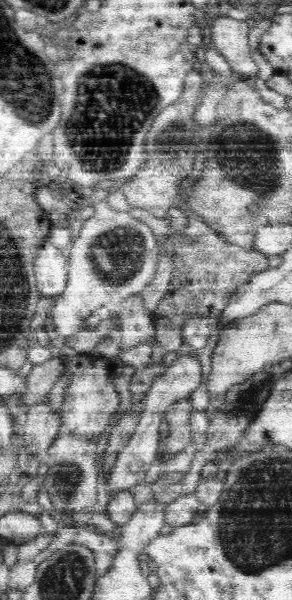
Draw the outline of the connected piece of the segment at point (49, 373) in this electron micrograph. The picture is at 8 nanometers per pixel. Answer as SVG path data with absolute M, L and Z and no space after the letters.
M60 357L46 359L42 363L33 364L27 374L29 386L28 395L24 398L24 404L30 407L45 401L50 389L58 381L58 377L65 373L66 369L65 360Z

